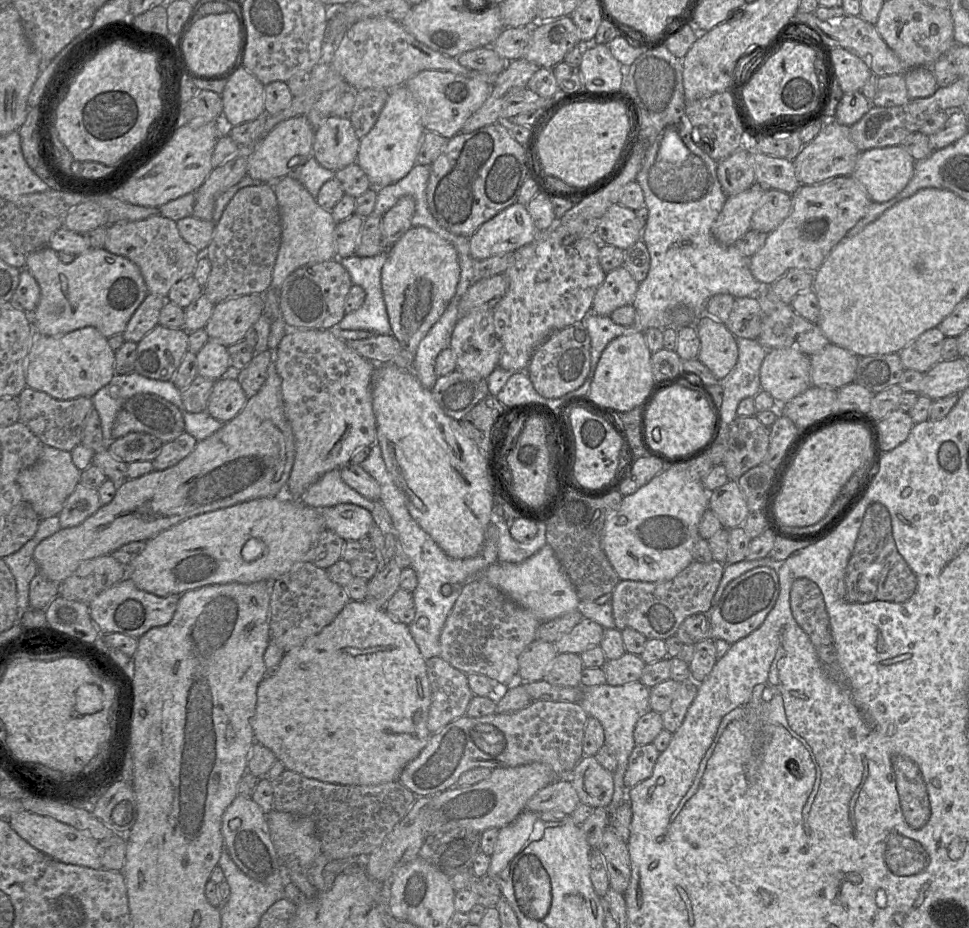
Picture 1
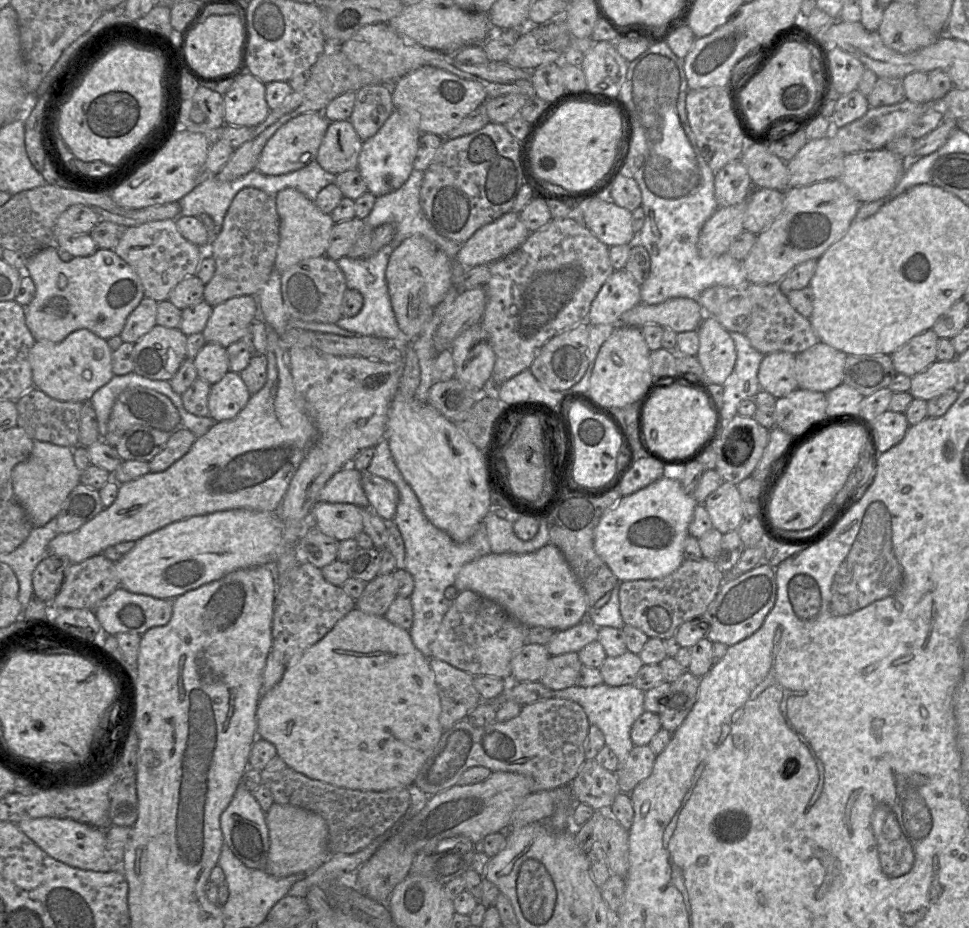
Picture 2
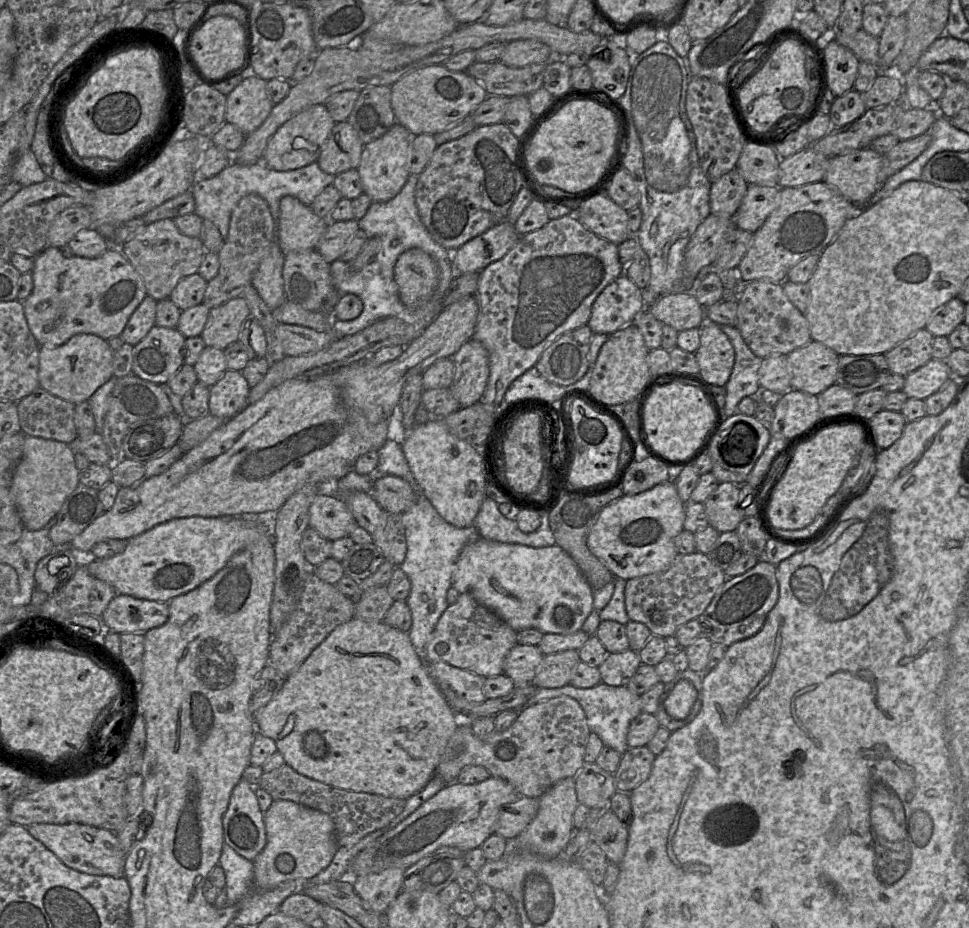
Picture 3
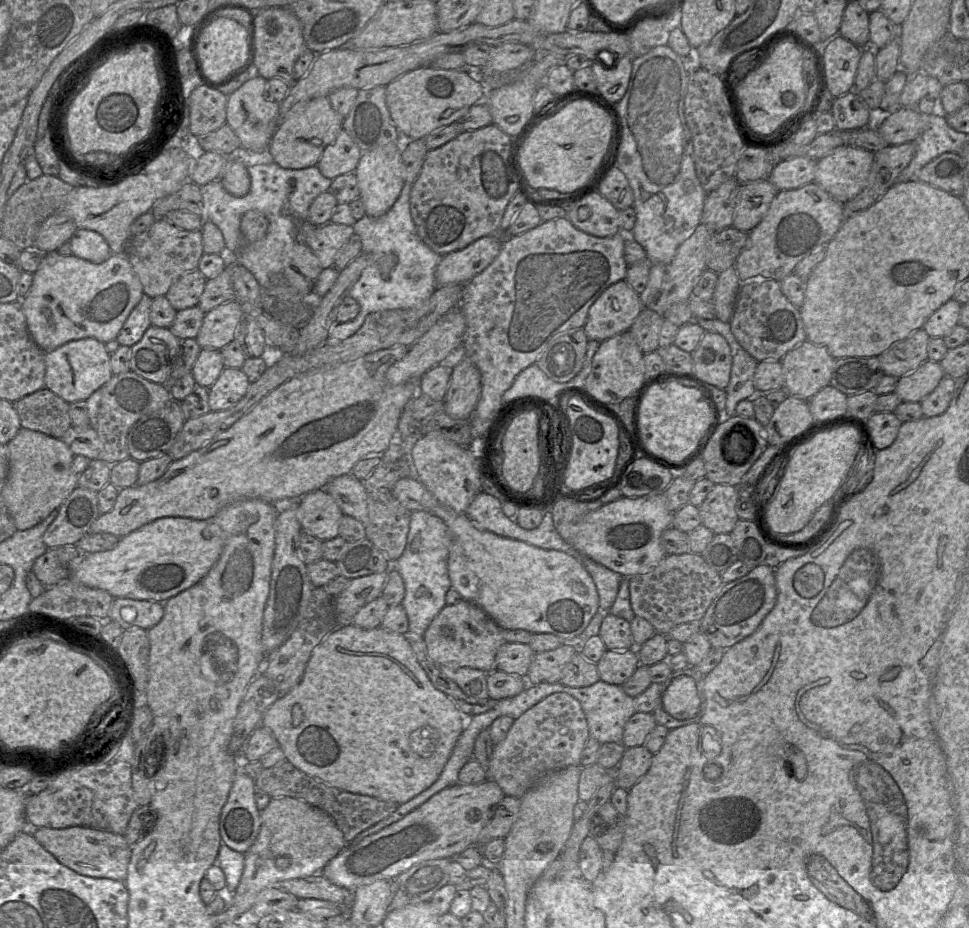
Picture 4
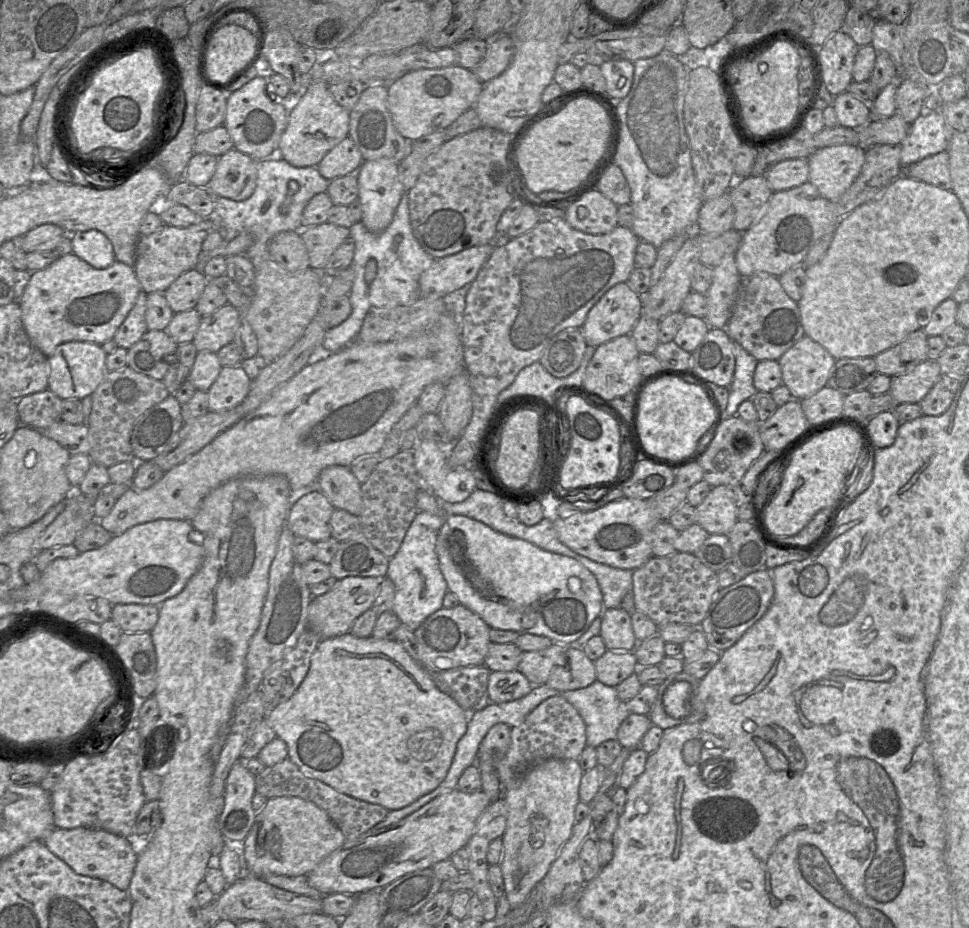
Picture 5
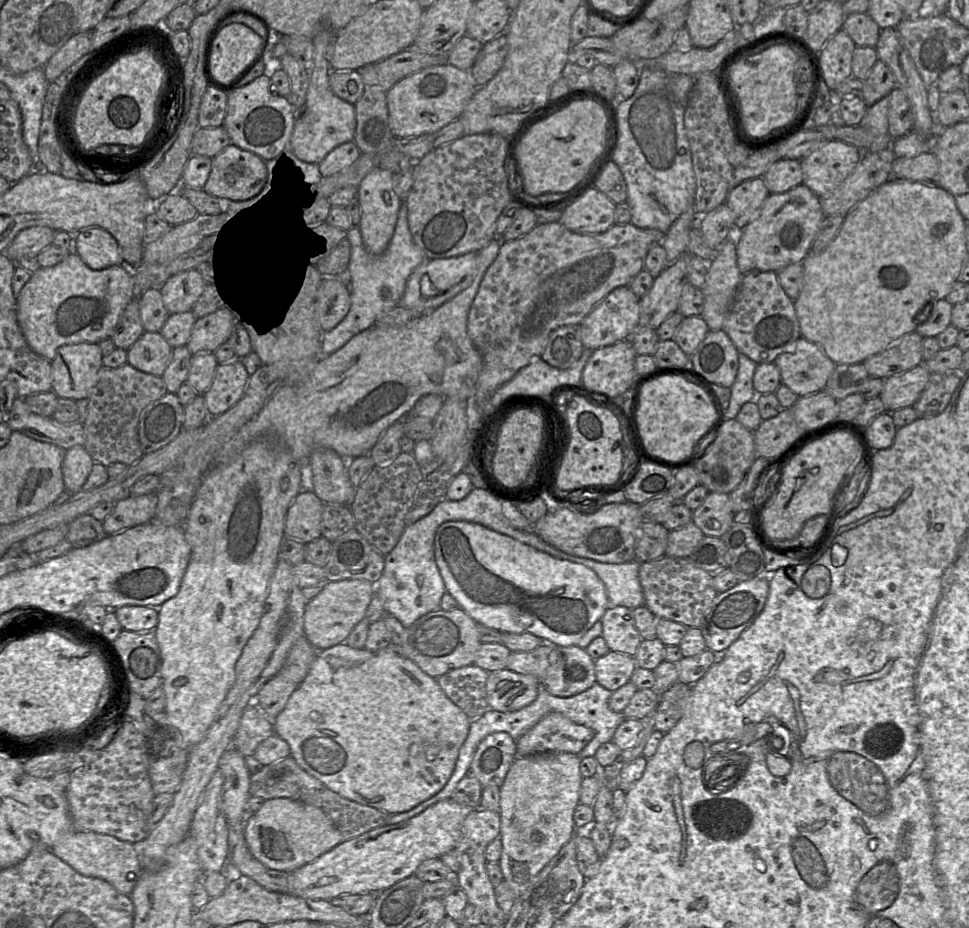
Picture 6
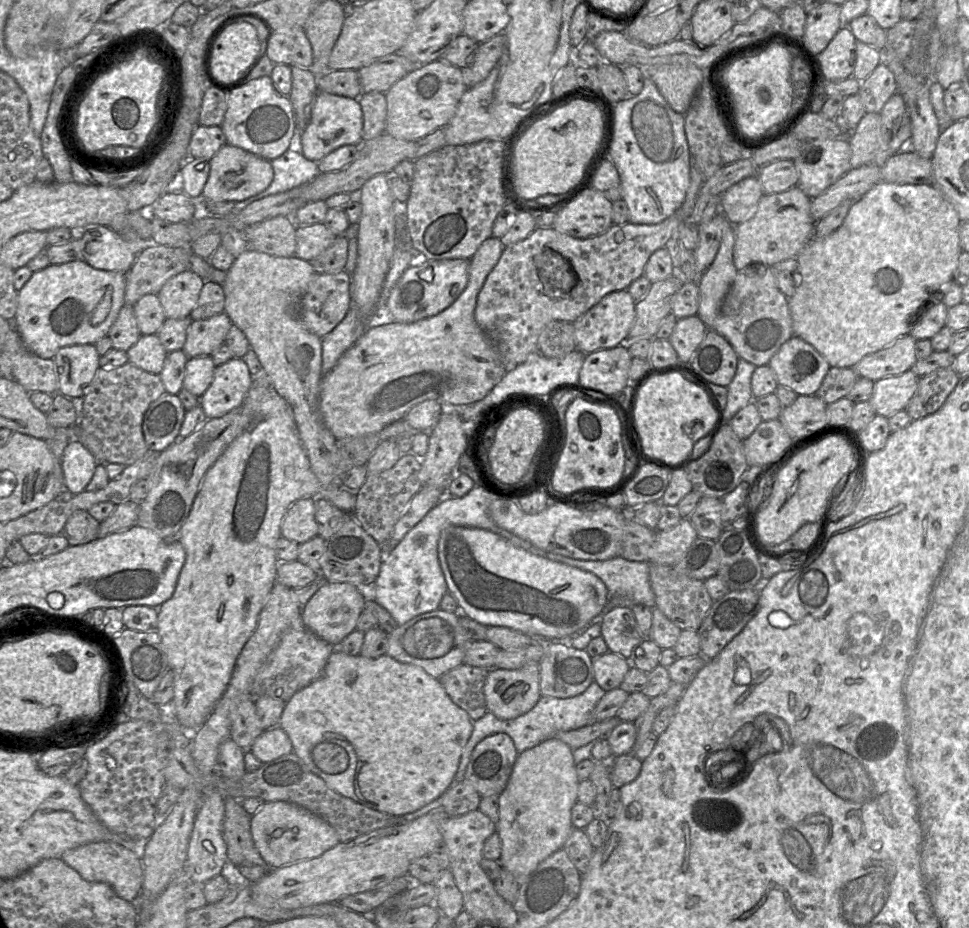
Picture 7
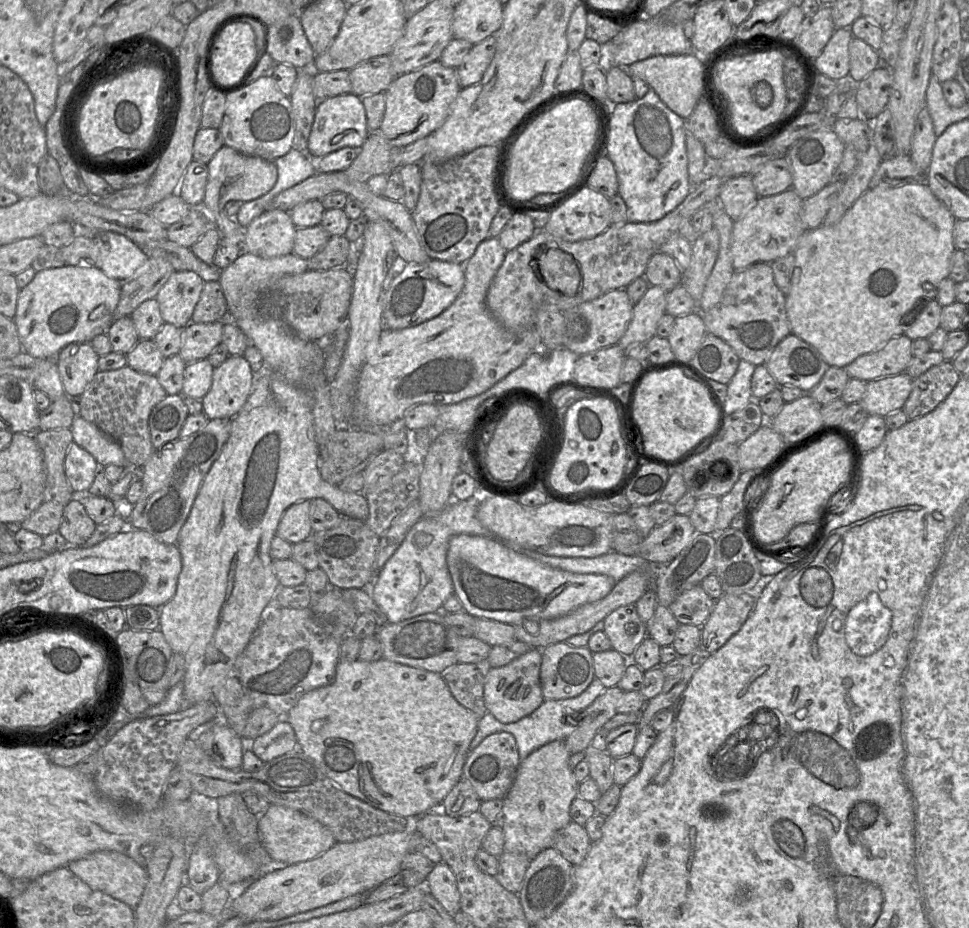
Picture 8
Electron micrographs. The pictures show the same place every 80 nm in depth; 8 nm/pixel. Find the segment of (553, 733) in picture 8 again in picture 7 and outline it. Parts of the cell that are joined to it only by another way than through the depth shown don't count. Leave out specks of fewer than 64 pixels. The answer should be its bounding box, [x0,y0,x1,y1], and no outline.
[449,681,606,788]

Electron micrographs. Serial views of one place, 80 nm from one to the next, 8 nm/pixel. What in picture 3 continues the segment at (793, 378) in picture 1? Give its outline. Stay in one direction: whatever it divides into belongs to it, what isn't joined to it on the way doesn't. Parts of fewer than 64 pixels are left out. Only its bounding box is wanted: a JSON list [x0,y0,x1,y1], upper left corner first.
[758,355,790,393]

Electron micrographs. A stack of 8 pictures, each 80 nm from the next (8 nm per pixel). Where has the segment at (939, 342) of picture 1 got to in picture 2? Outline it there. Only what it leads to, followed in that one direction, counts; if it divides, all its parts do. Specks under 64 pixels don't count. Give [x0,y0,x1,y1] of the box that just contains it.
[892,329,939,377]

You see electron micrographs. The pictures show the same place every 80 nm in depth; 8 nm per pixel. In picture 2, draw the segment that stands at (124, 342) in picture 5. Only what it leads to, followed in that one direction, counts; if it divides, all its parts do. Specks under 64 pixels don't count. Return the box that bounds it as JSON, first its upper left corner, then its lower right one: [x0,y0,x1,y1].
[119,297,158,344]

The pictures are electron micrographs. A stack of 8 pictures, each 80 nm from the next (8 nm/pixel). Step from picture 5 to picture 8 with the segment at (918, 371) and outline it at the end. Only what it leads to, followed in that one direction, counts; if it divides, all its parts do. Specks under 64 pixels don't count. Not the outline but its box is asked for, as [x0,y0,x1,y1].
[860,373,913,417]

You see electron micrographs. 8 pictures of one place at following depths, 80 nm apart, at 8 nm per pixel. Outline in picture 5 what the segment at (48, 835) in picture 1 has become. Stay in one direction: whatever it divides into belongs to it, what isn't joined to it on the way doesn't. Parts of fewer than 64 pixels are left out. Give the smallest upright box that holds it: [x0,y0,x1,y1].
[44,828,138,891]

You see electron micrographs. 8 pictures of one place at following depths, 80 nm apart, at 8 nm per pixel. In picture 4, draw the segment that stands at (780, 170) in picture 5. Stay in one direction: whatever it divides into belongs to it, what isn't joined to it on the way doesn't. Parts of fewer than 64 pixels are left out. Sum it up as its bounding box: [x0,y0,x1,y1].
[768,157,817,190]

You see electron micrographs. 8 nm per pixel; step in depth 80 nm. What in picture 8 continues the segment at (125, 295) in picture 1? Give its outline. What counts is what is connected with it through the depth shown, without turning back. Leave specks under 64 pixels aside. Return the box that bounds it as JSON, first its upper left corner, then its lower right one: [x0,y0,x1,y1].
[13,265,121,359]

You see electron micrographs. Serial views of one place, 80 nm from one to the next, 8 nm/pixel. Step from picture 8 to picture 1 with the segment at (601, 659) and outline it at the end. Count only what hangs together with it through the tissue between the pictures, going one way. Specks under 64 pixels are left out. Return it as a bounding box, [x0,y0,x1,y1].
[603,652,645,686]

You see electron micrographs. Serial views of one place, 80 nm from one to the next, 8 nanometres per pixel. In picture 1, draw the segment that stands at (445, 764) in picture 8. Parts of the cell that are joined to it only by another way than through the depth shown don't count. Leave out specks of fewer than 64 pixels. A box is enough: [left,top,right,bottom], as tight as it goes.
[252,600,432,785]

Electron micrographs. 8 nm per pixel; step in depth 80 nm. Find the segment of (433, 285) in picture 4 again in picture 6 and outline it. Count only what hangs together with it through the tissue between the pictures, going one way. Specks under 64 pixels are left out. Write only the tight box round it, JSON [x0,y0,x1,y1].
[322,201,427,356]

